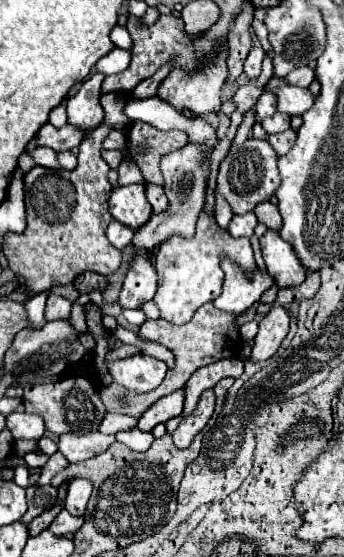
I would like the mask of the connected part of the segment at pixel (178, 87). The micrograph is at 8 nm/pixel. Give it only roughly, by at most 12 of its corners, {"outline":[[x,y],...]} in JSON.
{"outline":[[226,52],[218,64],[194,72],[172,70],[158,96],[198,116],[220,112],[228,74]]}

